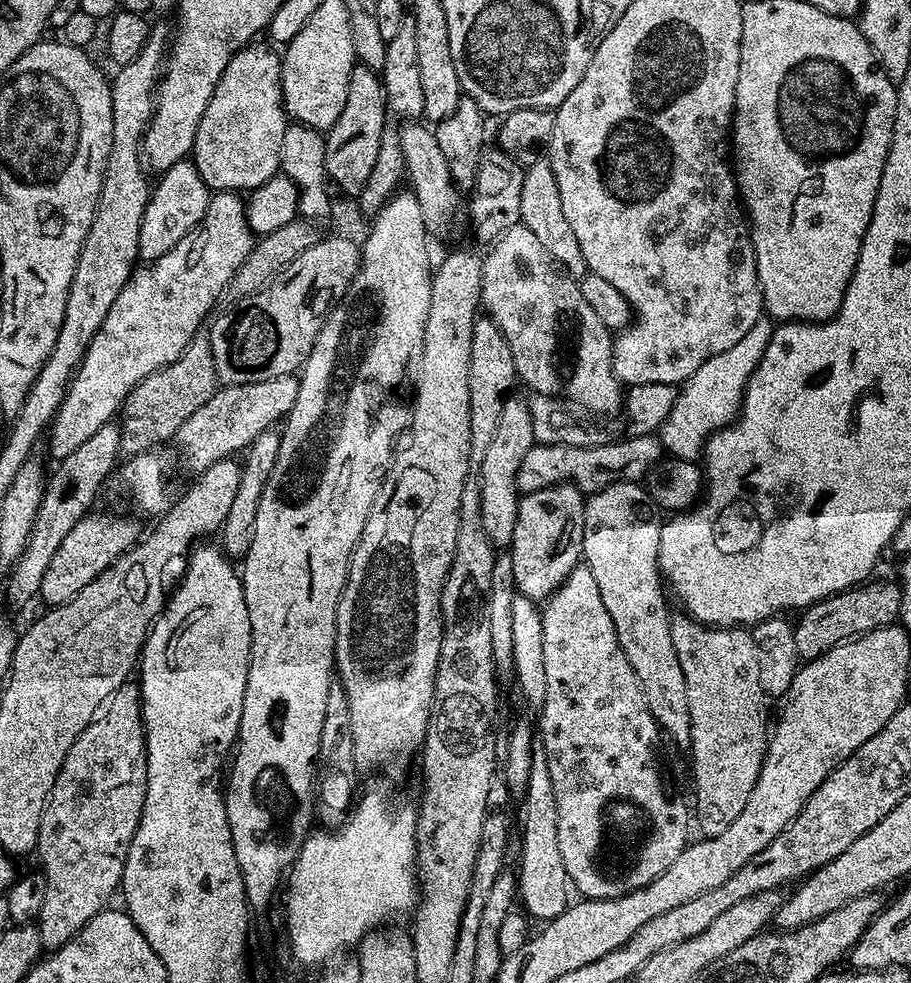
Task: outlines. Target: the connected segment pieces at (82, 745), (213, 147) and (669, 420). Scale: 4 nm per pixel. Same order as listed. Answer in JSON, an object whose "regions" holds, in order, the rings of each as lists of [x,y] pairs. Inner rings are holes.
{"regions":[[[[132,682],[120,686],[111,698],[99,708],[95,719],[76,739],[70,752],[58,770],[58,778],[48,796],[48,804],[42,814],[36,848],[40,852],[42,871],[46,878],[46,898],[38,917],[40,943],[45,949],[61,948],[98,913],[105,911],[108,899],[117,895],[124,879],[124,867],[138,822],[142,818],[142,806],[146,798],[148,777],[148,753],[143,717],[140,714],[142,697],[139,687]]],[[[256,47],[241,48],[233,56],[196,127],[190,159],[216,194],[247,193],[281,171],[282,138],[290,123],[280,92],[281,57]]],[[[761,318],[758,322],[754,322],[754,326],[750,326],[750,334],[745,334],[740,341],[734,346],[730,346],[730,350],[722,350],[722,354],[714,354],[714,358],[710,358],[702,364],[700,369],[696,371],[696,375],[687,381],[688,396],[680,390],[676,392],[676,401],[672,403],[670,414],[666,418],[664,425],[660,427],[658,440],[661,445],[664,444],[669,448],[671,455],[676,458],[684,458],[688,453],[688,423],[692,424],[713,424],[713,429],[719,430],[733,421],[737,415],[738,405],[741,401],[738,399],[738,390],[745,390],[740,382],[742,382],[742,370],[738,370],[740,366],[748,366],[754,362],[756,354],[763,354],[770,338],[774,324],[771,319]]]]}

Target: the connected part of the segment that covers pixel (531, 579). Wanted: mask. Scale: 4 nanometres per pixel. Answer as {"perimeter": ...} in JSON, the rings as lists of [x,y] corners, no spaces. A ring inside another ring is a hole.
{"perimeter":[[[572,482],[551,484],[549,488],[540,488],[537,492],[530,492],[519,497],[514,532],[510,539],[512,578],[519,595],[528,596],[537,602],[543,601],[551,595],[553,589],[560,587],[565,577],[581,563],[584,551],[585,503],[585,493]]]}

